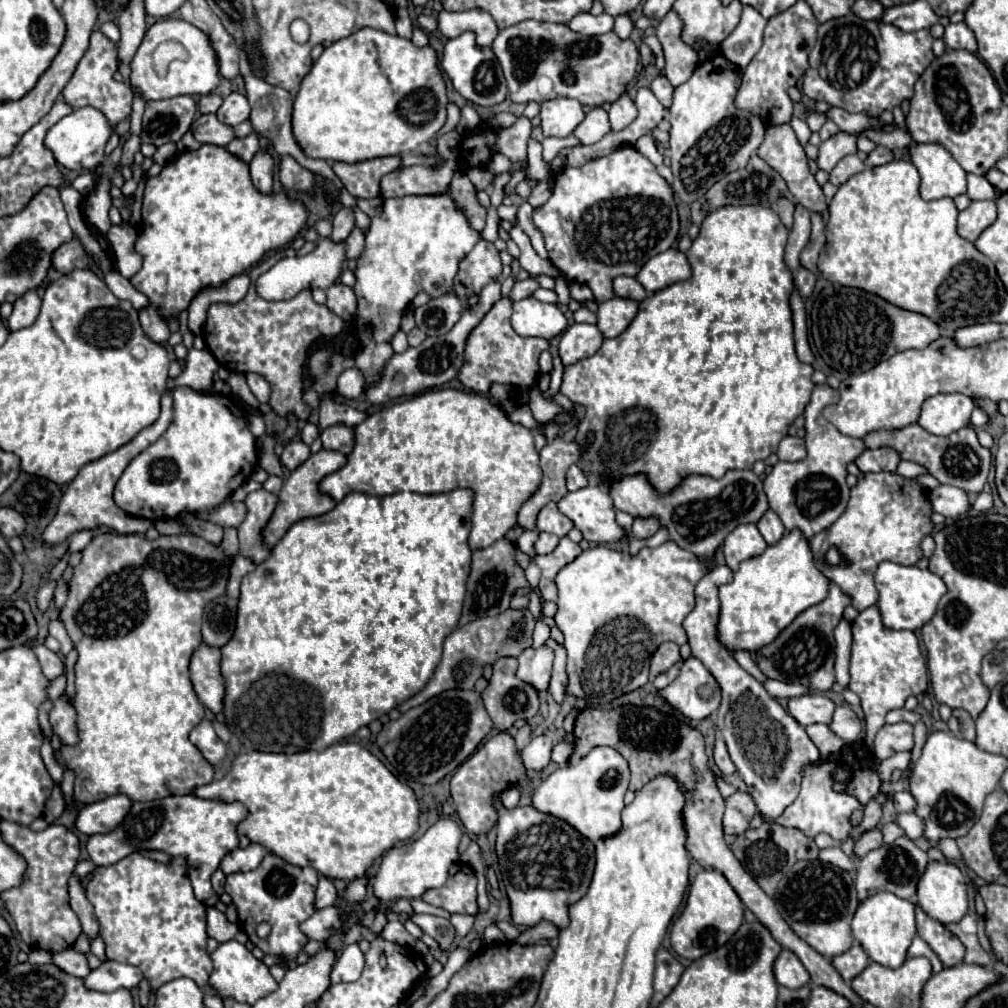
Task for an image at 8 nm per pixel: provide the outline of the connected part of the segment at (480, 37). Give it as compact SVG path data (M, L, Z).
M482 9L440 11L438 13L438 31L446 39L454 39L464 31L472 31L476 35L476 45L480 45L480 47L490 47L490 43L498 35L498 27L496 27L494 19Z

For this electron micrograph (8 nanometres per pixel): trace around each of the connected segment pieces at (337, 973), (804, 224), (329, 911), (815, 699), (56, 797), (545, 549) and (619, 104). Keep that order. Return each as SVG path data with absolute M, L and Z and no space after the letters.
M352 943L352 945L346 945L342 949L342 953L338 955L330 979L332 979L332 983L356 981L360 977L362 969L364 969L364 953L360 951L358 943Z
M796 205L794 227L790 229L784 255L784 263L788 265L790 271L796 271L800 267L800 251L806 247L808 239L810 239L810 211L802 205Z
M332 905L332 907L326 907L326 909L318 909L312 917L308 917L302 925L300 925L300 931L312 939L312 941L324 941L332 935L332 931L338 927L340 923L340 917L338 917L338 909Z
M802 695L788 701L788 713L800 725L812 723L830 723L834 711L834 703L824 695Z
M55 783L51 792L51 796L46 803L43 816L49 824L52 824L62 815L65 808L66 804L61 786L60 784Z
M538 533L538 539L536 539L536 543L534 543L534 551L536 553L550 553L550 551L554 551L556 549L556 545L558 545L558 537L556 535L552 535L552 533Z
M624 93L616 103L612 103L610 111L608 111L608 117L610 117L610 125L612 125L612 131L622 131L626 125L630 125L636 117L636 107L632 103L632 99Z

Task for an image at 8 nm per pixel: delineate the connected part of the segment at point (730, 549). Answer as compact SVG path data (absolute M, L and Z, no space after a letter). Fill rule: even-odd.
M748 523L748 525L740 525L736 527L724 541L722 553L726 559L726 565L732 571L738 571L738 565L750 557L756 557L760 553L766 551L766 541L762 539L760 531L756 525Z

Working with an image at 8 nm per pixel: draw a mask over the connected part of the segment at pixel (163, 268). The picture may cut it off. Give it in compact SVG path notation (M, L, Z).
M202 145L198 151L184 151L162 173L146 181L142 199L142 227L134 243L136 253L142 255L142 269L130 279L136 291L144 293L150 307L156 307L164 321L178 317L188 309L190 301L206 287L220 287L234 275L248 271L280 245L286 245L306 223L306 209L298 201L290 201L286 193L264 195L256 191L250 181L248 165L230 155L224 147Z

